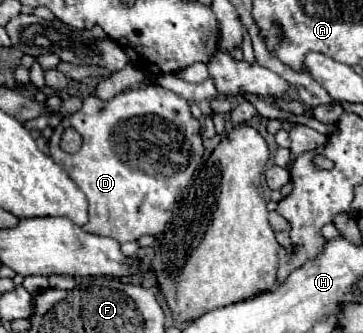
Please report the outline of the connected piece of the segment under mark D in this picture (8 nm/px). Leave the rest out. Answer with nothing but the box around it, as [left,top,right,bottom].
[49,86,203,242]

